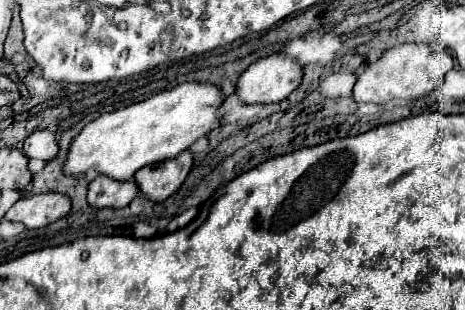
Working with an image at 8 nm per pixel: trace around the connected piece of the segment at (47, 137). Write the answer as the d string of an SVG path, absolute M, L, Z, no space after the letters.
M37 130L33 132L25 144L23 144L23 152L27 158L39 158L39 160L53 160L59 152L59 146L57 146L57 138L53 132L49 130Z

